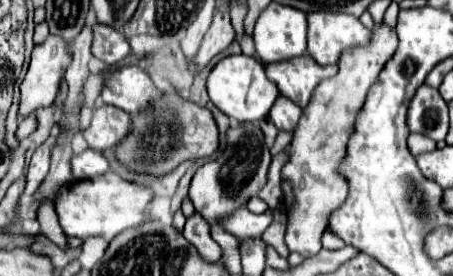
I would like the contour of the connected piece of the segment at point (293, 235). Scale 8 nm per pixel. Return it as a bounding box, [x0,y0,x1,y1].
[283,23,397,257]

